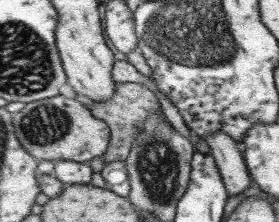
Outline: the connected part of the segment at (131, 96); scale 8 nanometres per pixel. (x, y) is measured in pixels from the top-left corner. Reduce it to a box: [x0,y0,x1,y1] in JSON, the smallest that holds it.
[80,82,163,164]

